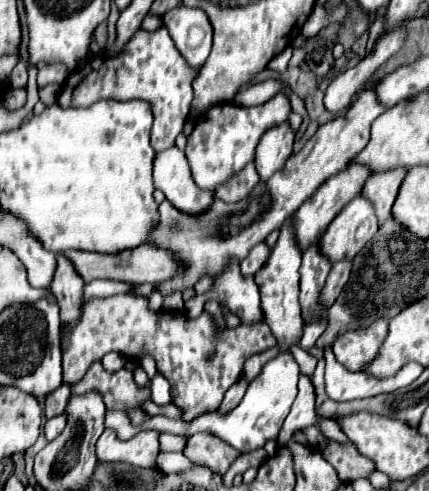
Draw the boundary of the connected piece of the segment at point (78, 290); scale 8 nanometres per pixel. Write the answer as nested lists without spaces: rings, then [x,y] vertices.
[[[62,253],[56,259],[58,259],[58,267],[56,267],[50,291],[54,293],[54,297],[58,299],[58,305],[60,305],[62,327],[64,325],[74,327],[80,319],[84,281],[82,281],[82,277],[78,277],[78,273],[74,273],[74,265],[70,265],[70,261],[66,261],[66,257]]]

